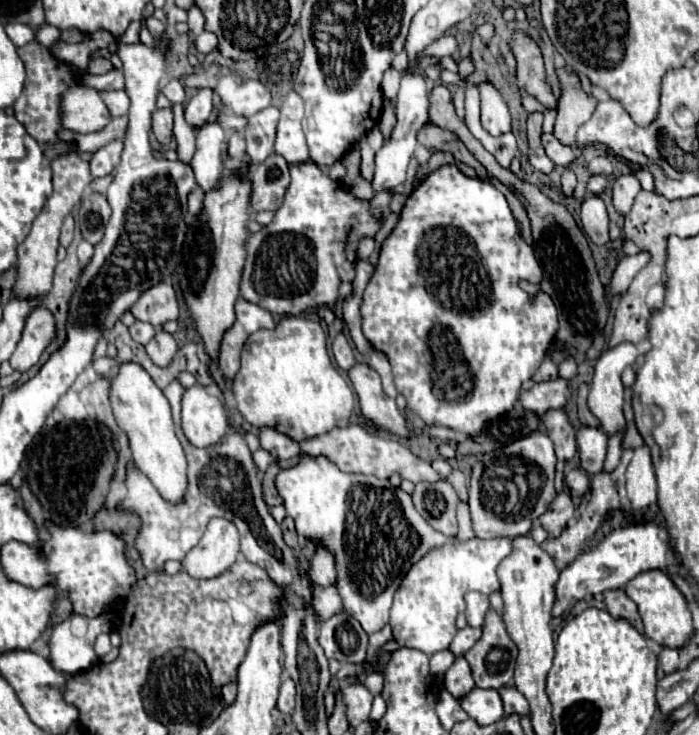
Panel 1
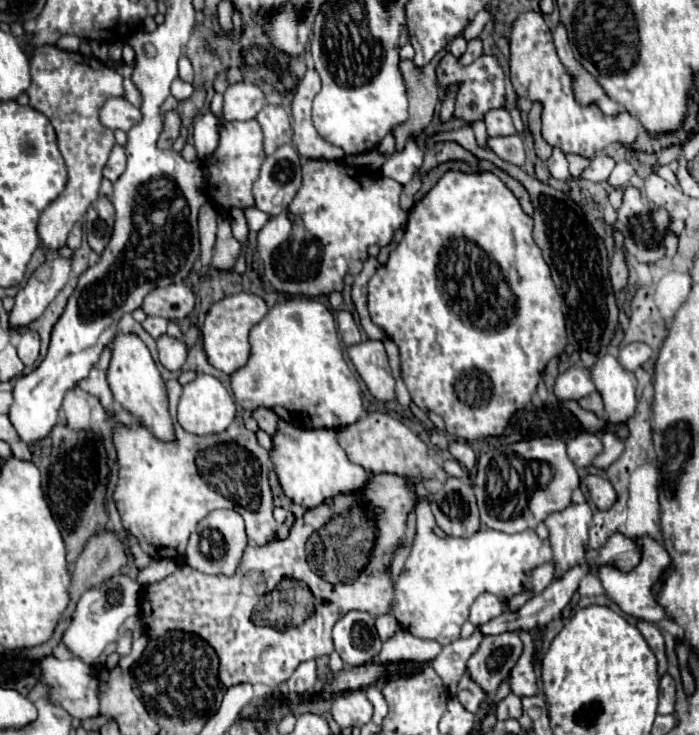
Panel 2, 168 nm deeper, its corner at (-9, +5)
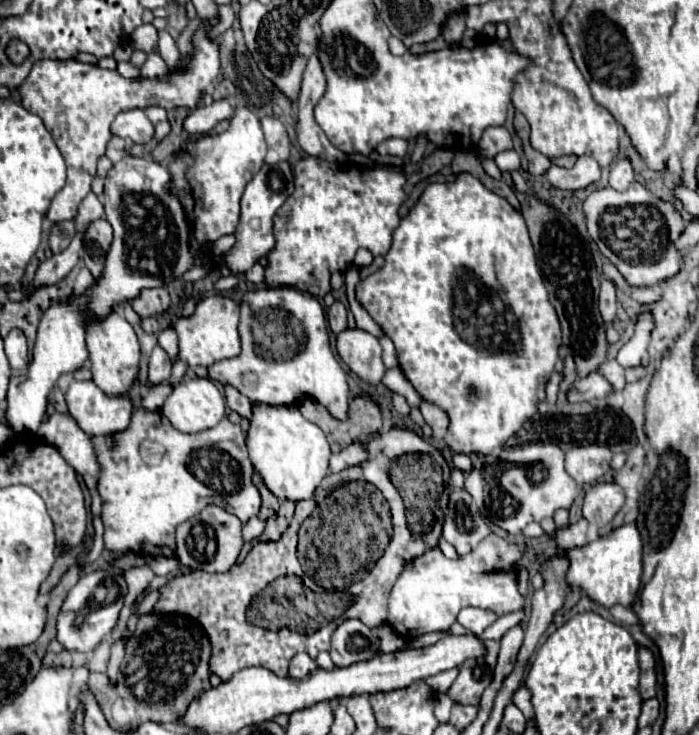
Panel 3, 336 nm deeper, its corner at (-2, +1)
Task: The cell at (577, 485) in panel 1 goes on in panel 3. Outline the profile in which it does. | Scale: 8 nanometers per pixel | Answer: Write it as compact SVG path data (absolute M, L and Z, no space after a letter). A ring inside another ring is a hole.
M599 482L591 486L585 494L583 516L589 520L589 524L603 528L621 510L623 502L625 502L625 494L615 482Z

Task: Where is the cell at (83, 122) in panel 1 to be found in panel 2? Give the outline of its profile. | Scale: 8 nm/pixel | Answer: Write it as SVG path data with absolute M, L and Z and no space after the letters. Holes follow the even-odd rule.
M110 98L100 110L100 122L110 130L130 130L142 120L142 112L132 106L126 98Z

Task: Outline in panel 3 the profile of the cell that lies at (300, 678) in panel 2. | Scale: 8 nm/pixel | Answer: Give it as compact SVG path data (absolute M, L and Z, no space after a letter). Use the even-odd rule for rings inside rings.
M301 652L301 654L293 656L293 660L289 664L289 676L291 678L305 678L315 668L317 668L317 664L305 652Z

